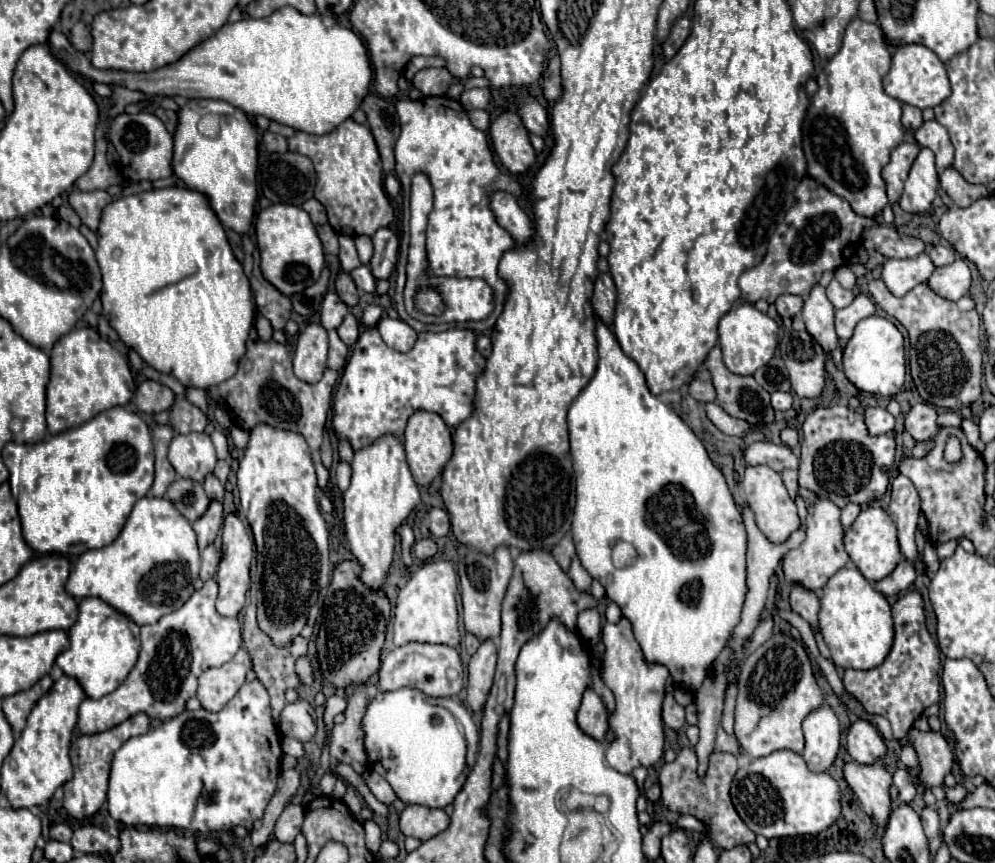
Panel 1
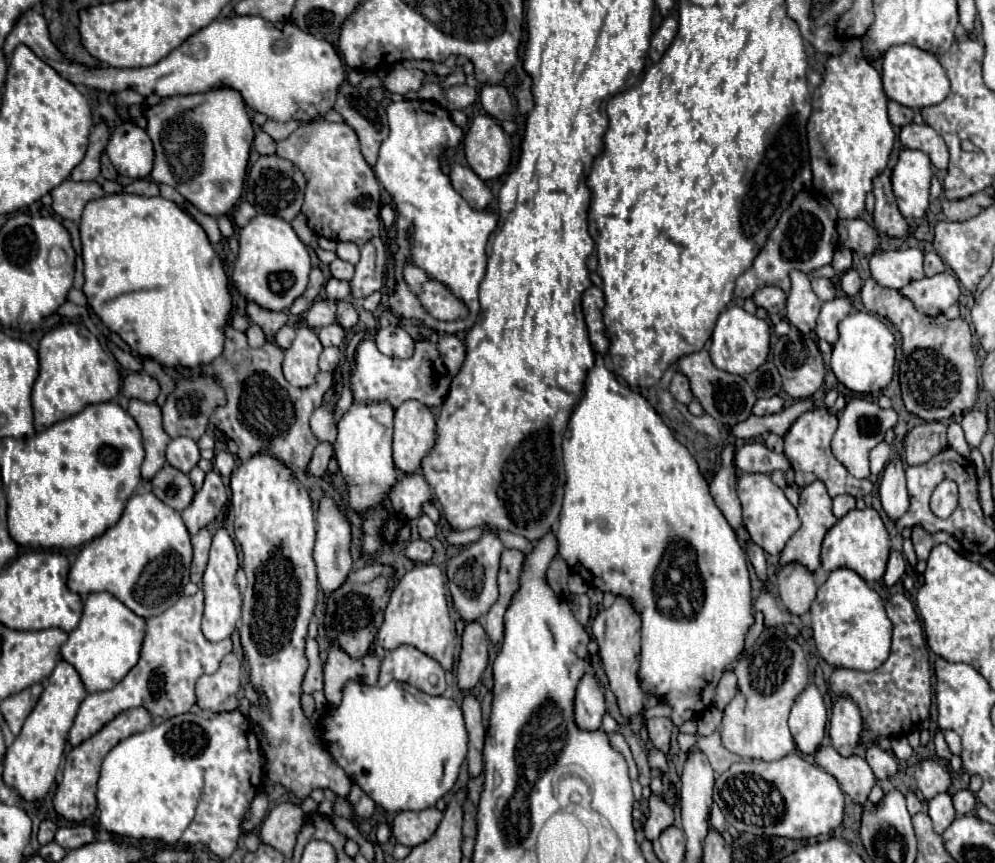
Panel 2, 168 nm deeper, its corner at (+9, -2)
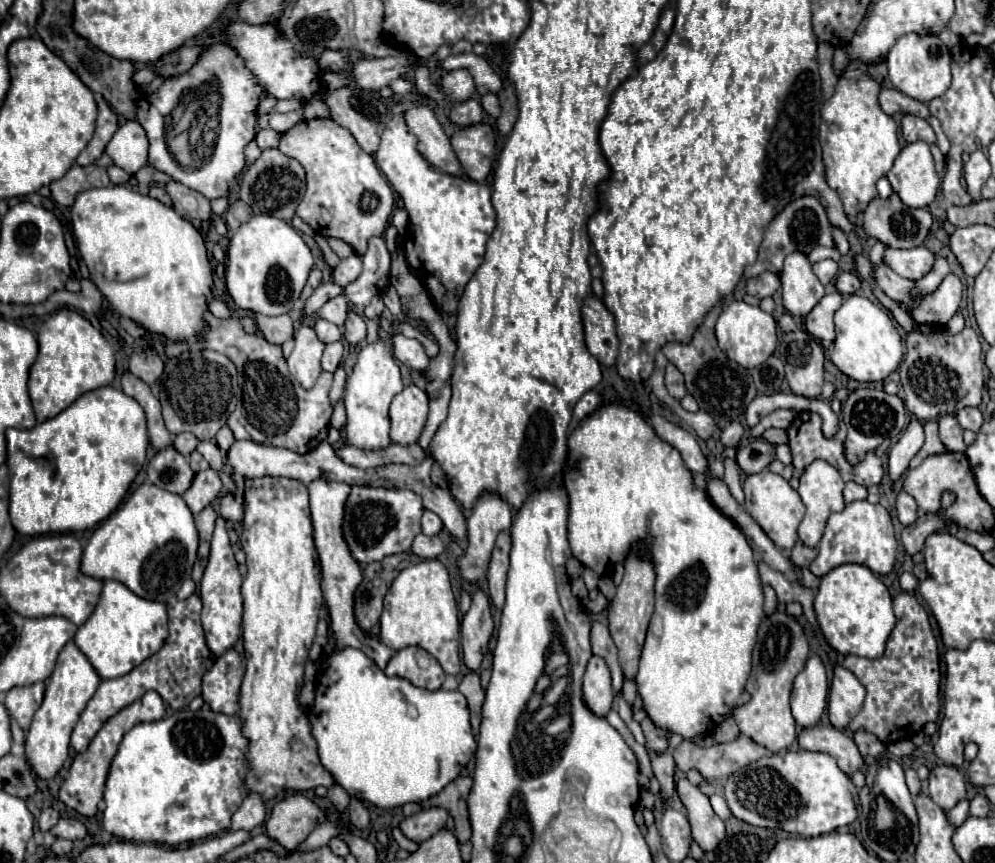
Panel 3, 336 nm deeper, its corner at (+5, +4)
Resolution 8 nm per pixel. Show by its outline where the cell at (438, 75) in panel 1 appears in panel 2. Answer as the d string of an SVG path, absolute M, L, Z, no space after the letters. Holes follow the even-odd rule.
M393 69L381 79L381 85L391 93L405 95L407 91L419 91L423 81L425 73L419 69Z

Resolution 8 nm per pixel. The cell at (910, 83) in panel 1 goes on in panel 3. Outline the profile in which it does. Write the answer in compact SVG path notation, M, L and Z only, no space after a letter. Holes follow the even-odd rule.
M909 33L897 39L897 43L887 53L887 67L895 89L923 103L941 97L951 85L951 53L949 47L943 45L943 41L935 35L919 37L917 33Z

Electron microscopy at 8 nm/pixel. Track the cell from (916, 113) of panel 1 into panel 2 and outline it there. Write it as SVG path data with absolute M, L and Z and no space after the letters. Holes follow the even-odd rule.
M889 101L889 121L893 125L907 125L913 121L913 109L905 107L905 105L899 105L897 101Z

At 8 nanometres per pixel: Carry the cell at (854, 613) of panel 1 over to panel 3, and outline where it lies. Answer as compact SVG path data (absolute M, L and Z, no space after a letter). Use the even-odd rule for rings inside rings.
M839 565L823 575L815 595L815 613L825 641L843 655L859 655L867 659L881 657L895 627L891 595L865 565Z

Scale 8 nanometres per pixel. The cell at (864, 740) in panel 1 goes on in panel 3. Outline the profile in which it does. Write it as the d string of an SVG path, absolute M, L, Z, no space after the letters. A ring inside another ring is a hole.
M837 665L829 691L831 725L839 731L845 731L849 727L849 721L861 711L863 699L865 699L865 687L859 683L859 679L851 671Z

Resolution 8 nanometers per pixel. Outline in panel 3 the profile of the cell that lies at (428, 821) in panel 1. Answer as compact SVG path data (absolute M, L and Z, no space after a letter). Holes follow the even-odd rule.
M429 807L415 815L405 817L399 827L407 839L421 843L421 841L427 841L429 837L433 837L439 829L443 829L447 819L449 819L449 813L445 809Z

